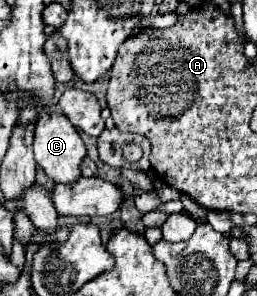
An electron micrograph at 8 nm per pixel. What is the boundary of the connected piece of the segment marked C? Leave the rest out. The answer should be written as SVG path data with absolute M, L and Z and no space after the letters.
M49 107L49 109L41 109L39 111L37 123L35 123L33 151L35 151L37 165L41 165L45 175L49 179L53 179L55 183L63 183L63 185L71 187L81 177L81 163L87 157L85 143L79 137L77 129L71 125L71 121L63 113L59 113L57 107Z

